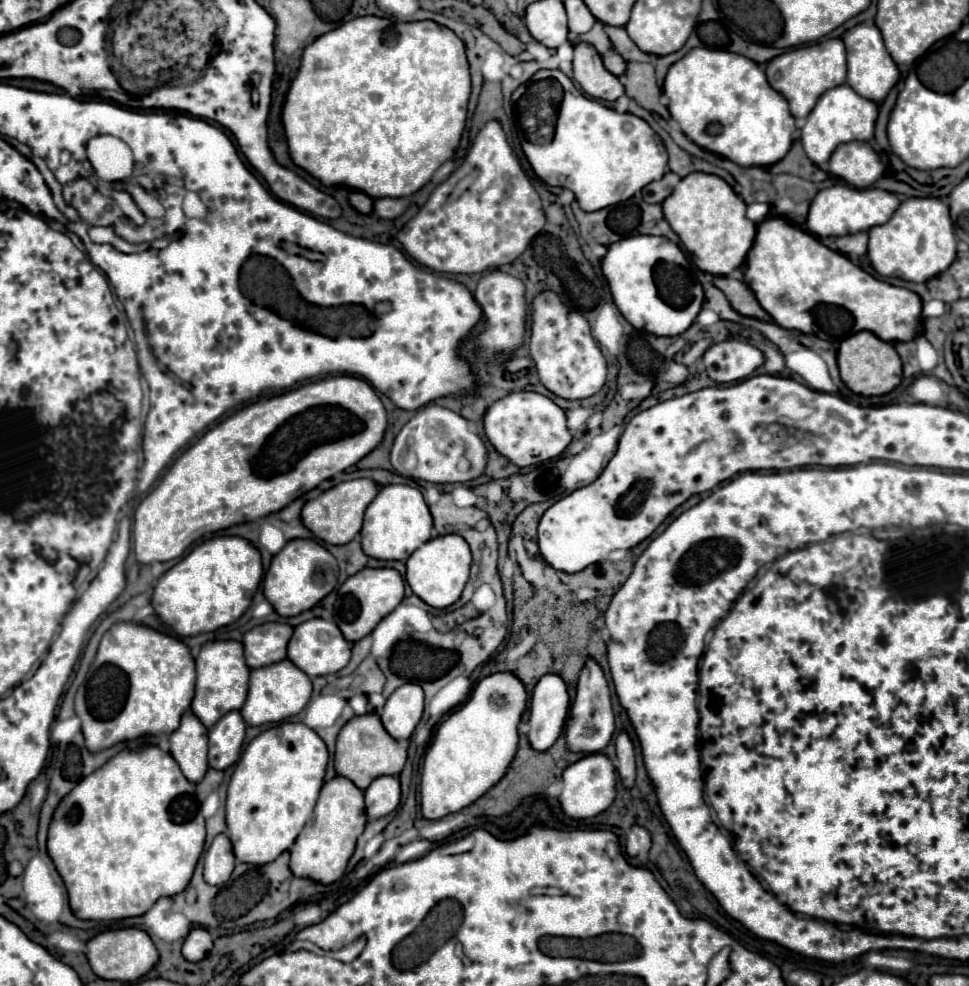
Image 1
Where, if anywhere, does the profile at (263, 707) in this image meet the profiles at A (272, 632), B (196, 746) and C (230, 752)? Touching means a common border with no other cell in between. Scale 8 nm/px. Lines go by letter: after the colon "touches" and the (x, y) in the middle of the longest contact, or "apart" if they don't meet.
A: touches (268, 664)
B: apart
C: touches (242, 718)

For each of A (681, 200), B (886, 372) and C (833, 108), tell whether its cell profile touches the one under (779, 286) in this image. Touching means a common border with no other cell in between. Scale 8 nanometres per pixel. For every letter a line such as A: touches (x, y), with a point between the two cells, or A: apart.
A: touches (751, 247)
B: touches (872, 333)
C: apart

